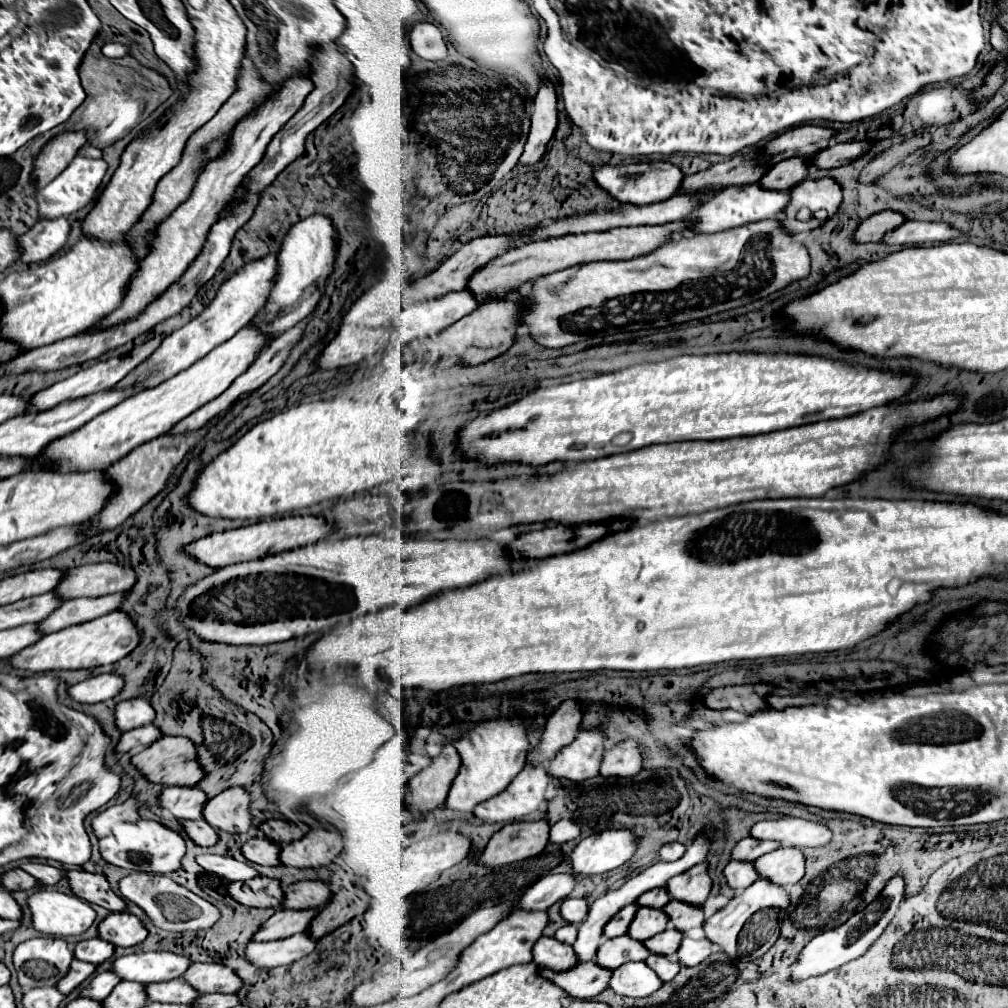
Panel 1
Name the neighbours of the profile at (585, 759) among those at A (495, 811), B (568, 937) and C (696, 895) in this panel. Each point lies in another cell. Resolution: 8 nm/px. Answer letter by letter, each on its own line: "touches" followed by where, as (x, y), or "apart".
A: touches (547, 773)
B: apart
C: apart

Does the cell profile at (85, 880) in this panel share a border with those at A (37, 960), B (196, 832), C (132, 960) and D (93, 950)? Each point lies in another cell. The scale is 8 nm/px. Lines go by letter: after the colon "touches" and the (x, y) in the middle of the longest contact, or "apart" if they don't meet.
A: apart
B: apart
C: apart
D: apart

